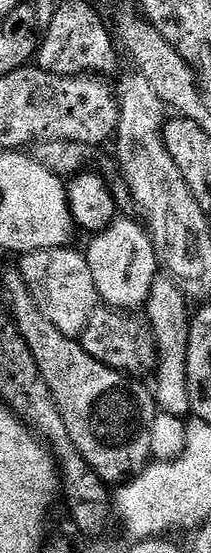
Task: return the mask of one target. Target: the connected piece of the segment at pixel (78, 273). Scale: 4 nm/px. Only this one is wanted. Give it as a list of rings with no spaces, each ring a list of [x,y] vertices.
[[[63,246],[30,252],[19,259],[18,269],[22,280],[26,280],[34,304],[38,304],[38,312],[42,312],[42,316],[46,316],[46,320],[50,320],[50,324],[54,324],[54,328],[67,338],[79,339],[101,300],[94,275],[90,273],[87,253],[80,251],[79,254],[72,249]]]

